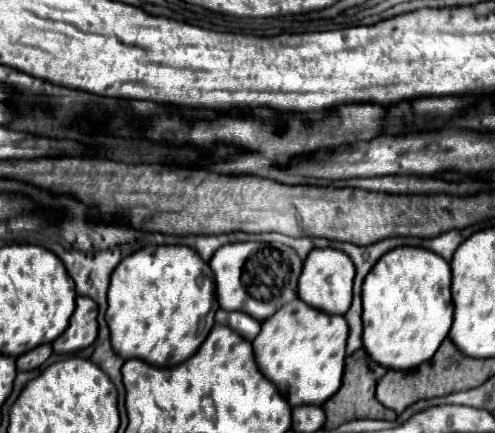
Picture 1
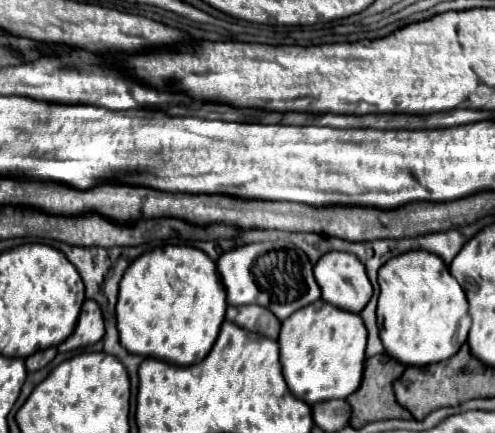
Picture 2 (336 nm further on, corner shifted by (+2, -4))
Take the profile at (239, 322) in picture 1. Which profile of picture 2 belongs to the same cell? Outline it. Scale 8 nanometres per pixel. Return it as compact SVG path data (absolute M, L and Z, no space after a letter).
M242 305L242 307L228 307L226 319L260 335L266 335L270 339L278 339L280 333L280 321L260 305Z

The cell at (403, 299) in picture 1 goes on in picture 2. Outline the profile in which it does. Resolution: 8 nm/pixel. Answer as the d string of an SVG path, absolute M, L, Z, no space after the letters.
M410 251L386 261L378 271L378 329L386 353L402 365L430 365L452 357L470 329L468 301L438 255Z

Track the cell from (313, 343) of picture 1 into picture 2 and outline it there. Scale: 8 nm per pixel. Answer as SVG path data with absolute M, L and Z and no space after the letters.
M318 299L282 321L278 345L286 385L304 403L314 405L330 399L346 399L360 387L366 359L366 327L360 315Z

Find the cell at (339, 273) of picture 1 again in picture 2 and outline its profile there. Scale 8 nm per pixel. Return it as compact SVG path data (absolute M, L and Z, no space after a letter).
M330 251L314 265L314 275L322 289L322 299L346 311L360 313L372 297L366 269L356 255Z

